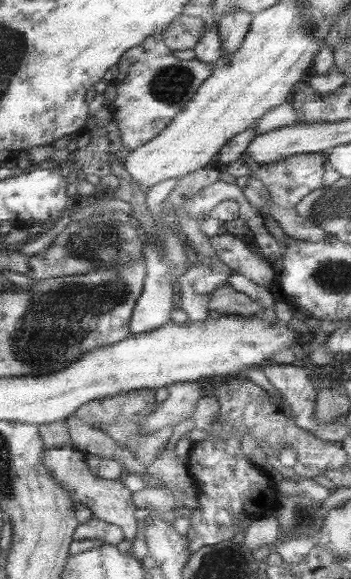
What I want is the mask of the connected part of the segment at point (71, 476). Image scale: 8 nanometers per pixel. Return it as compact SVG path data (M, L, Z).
M75 447L47 449L44 464L52 471L52 476L72 495L72 498L88 505L97 519L118 526L123 530L126 540L137 537L137 506L132 498L132 491L127 489L123 478L129 474L125 469L119 479L103 479L95 475L86 462L87 454Z

